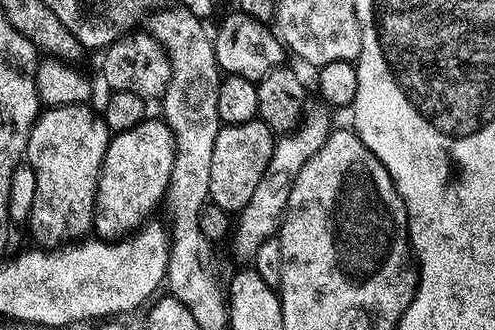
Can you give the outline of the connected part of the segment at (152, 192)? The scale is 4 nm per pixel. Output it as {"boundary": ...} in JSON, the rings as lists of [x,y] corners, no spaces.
{"boundary":[[[144,119],[137,127],[114,134],[107,144],[95,192],[93,229],[100,238],[118,239],[134,232],[152,216],[151,211],[159,200],[168,196],[167,188],[173,175],[175,137],[166,121],[151,120]]]}

